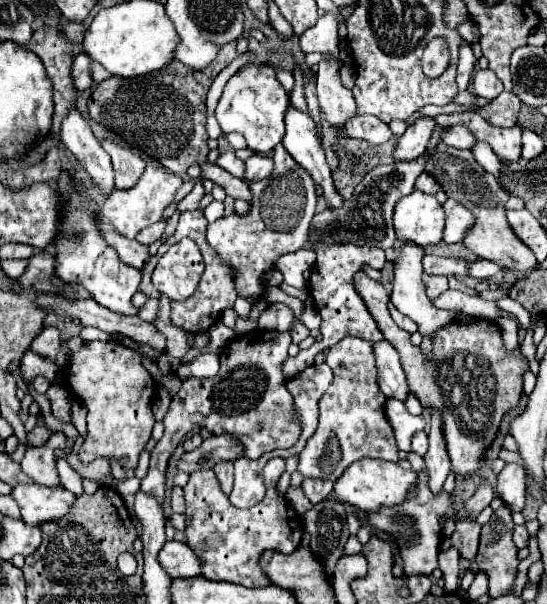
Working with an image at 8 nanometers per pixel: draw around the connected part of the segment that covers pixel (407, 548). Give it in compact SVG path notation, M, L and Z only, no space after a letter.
M420 472L420 482L418 482L418 492L410 502L404 502L402 506L394 506L394 510L378 510L374 514L368 514L366 520L380 532L388 532L396 544L400 546L400 556L404 562L404 572L406 576L431 575L438 568L438 552L440 540L442 540L442 530L440 530L440 520L444 518L442 514L448 512L452 506L452 496L442 492L440 496L430 496L428 486L426 486L426 472Z

